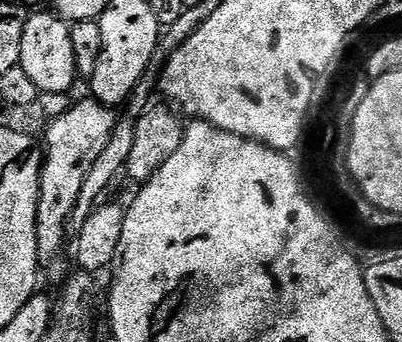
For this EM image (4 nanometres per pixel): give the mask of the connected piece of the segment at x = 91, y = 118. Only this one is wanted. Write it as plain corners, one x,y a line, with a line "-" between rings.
86,99
62,112
46,129
42,138
42,164
35,237
41,270
55,283
61,284
70,273
64,261
64,245
68,240
68,220
77,205
82,185
96,159
108,145
117,122
115,112
93,99

